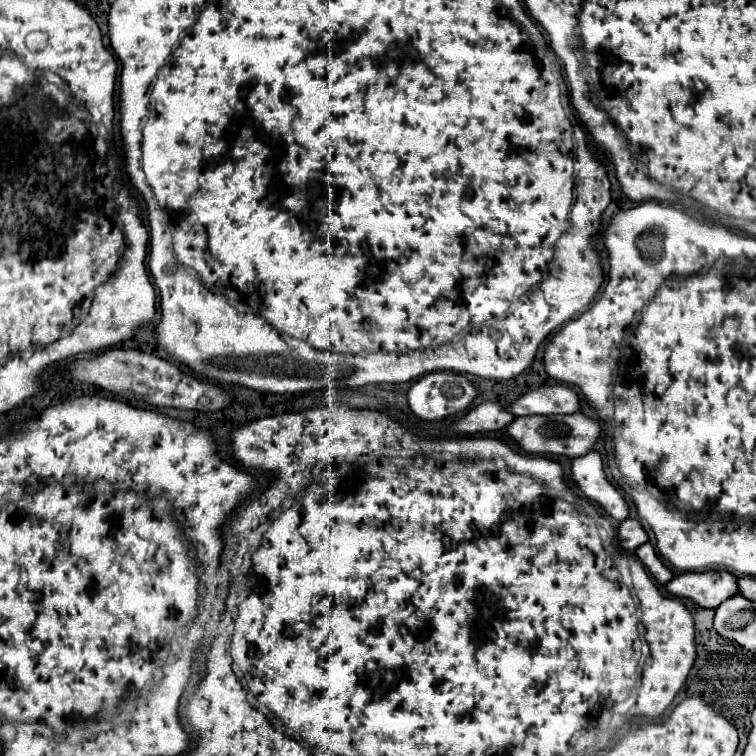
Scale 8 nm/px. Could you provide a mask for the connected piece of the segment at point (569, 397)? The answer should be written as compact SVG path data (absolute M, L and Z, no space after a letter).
M564 384L542 386L524 396L520 396L510 412L516 416L526 414L576 414L580 412L580 396Z

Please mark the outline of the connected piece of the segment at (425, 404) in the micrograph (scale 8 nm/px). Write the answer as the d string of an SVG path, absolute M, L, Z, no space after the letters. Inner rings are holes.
M432 372L428 376L422 376L408 392L408 406L410 410L420 416L422 420L442 420L448 414L458 414L466 408L470 408L472 400L478 396L478 388L468 382L464 374L456 372Z

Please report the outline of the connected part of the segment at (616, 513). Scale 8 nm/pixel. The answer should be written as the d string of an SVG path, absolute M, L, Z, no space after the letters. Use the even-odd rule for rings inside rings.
M592 450L586 456L580 456L572 462L572 480L580 486L580 490L600 506L618 522L626 520L630 514L630 506L622 492L610 484L604 474L604 464L600 452Z

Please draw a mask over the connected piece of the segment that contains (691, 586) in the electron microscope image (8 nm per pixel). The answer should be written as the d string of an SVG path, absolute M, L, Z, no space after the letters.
M728 570L682 572L666 584L666 590L680 598L690 598L702 608L718 608L724 600L736 596L738 578Z

